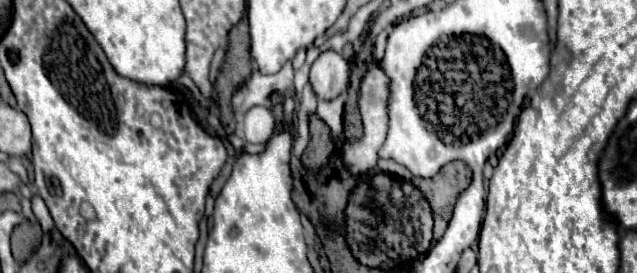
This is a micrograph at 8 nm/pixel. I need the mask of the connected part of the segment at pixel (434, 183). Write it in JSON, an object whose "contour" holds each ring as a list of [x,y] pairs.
{"contour":[[[460,160],[446,164],[434,178],[428,178],[428,180],[412,178],[410,180],[424,194],[424,198],[428,198],[428,204],[434,216],[434,240],[442,238],[452,218],[454,202],[460,196],[460,192],[468,188],[470,180],[472,180],[472,172]]]}

